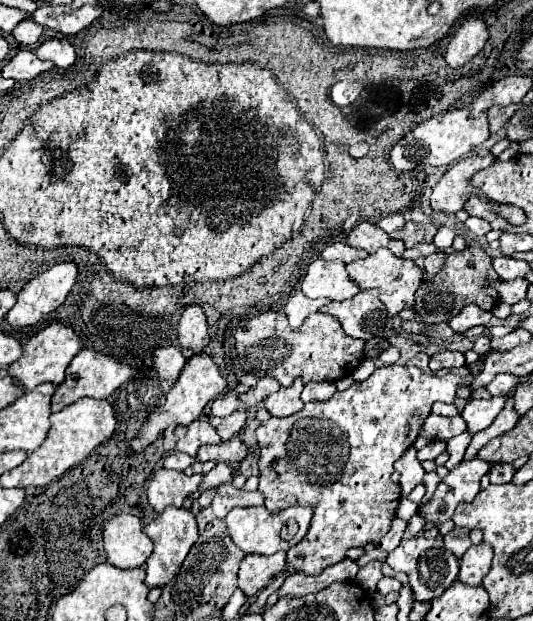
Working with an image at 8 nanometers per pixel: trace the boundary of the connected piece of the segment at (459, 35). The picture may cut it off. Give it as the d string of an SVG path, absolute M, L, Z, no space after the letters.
M479 17L465 19L447 45L447 51L445 51L447 65L453 69L465 65L483 49L487 39L489 39L489 29L483 19Z

